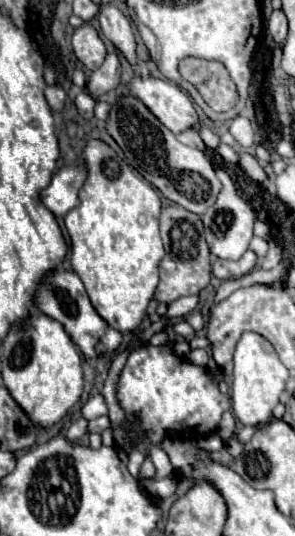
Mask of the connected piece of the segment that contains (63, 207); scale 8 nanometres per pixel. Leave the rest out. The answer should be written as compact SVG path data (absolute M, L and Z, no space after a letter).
M76 161L70 167L60 169L50 185L42 189L40 201L56 217L64 217L70 209L78 207L78 191L86 179L86 169Z

